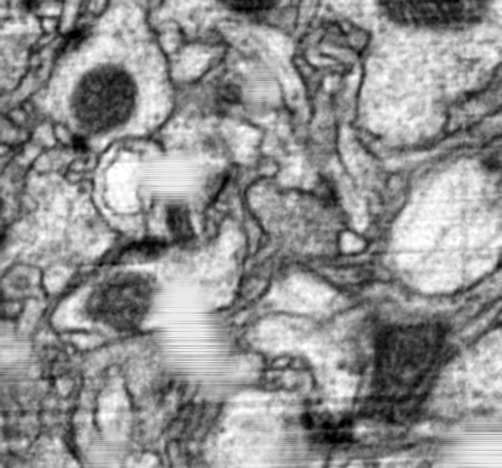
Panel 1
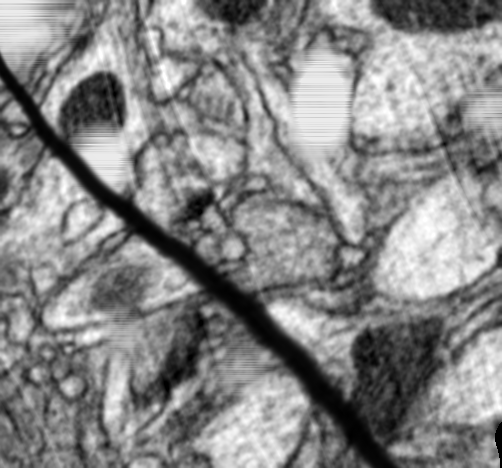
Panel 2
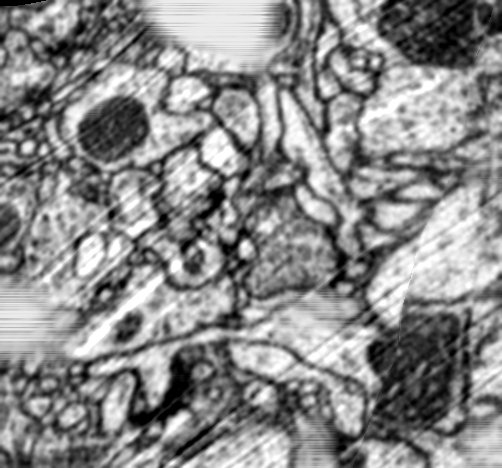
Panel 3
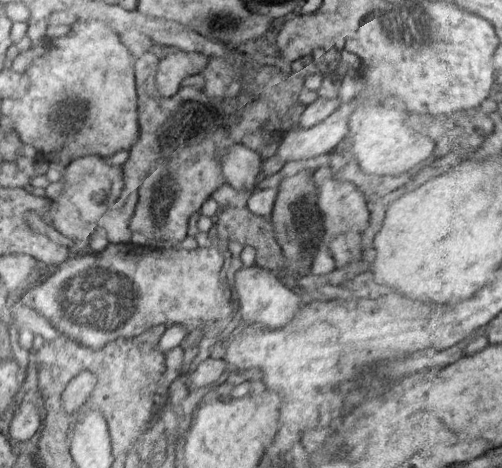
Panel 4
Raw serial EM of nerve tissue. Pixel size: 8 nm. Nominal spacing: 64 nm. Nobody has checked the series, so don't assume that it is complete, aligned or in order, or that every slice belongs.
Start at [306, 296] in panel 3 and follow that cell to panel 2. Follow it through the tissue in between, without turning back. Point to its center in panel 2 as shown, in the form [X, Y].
[329, 300]

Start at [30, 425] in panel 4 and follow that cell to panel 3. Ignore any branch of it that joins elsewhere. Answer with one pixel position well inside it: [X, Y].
[70, 418]

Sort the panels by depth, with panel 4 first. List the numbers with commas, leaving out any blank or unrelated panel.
4, 1, 2, 3

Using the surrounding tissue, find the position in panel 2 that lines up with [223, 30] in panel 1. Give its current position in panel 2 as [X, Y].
[199, 38]

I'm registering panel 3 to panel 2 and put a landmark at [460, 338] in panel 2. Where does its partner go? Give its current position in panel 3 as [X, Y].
[479, 333]

